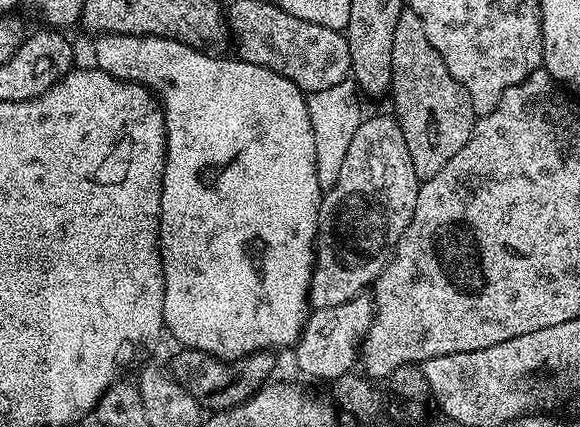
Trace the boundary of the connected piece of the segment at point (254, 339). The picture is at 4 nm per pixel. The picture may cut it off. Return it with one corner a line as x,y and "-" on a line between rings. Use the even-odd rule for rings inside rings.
105,34
97,39
100,40
96,43
95,66
115,79
144,84
156,96
160,109
164,112
166,157
160,206
160,260
164,266
164,325
167,334
172,334
180,342
181,348
193,347
225,361
253,355
256,351
277,349
276,347
291,348
300,338
305,318
310,311
308,290
316,262
316,234
322,198
314,157
314,129
310,125
305,92
300,91
294,81
274,73
268,67
259,67
239,57
215,59
212,55
203,55
203,50
181,43
179,39
169,39
163,35

